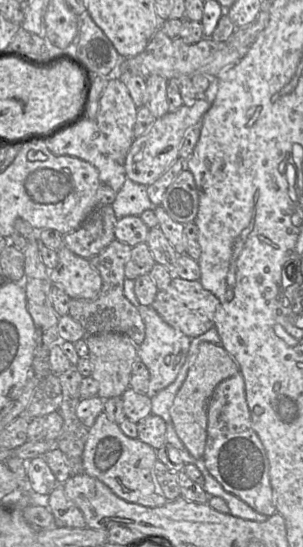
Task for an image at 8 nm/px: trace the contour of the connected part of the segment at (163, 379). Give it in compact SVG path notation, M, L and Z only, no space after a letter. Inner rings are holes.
M125 279L124 295L138 309L145 325L145 338L143 342L137 346L137 355L138 359L141 360L149 370L149 389L146 394L152 396L169 386L177 378L188 355L191 337L166 323L150 305L140 304L134 292L134 280Z

